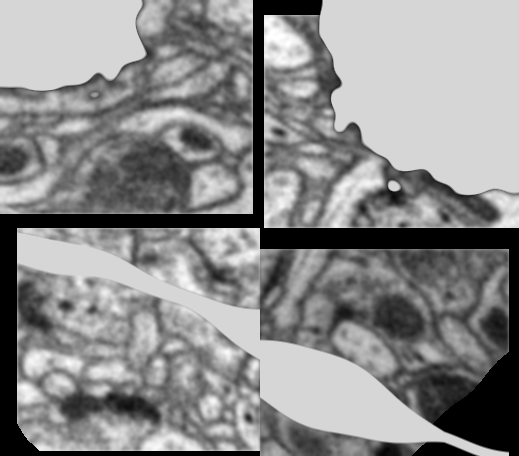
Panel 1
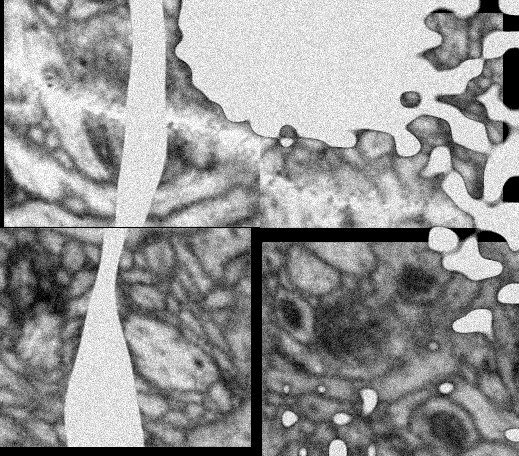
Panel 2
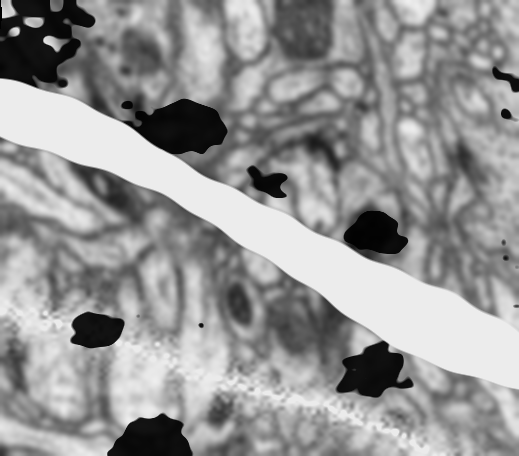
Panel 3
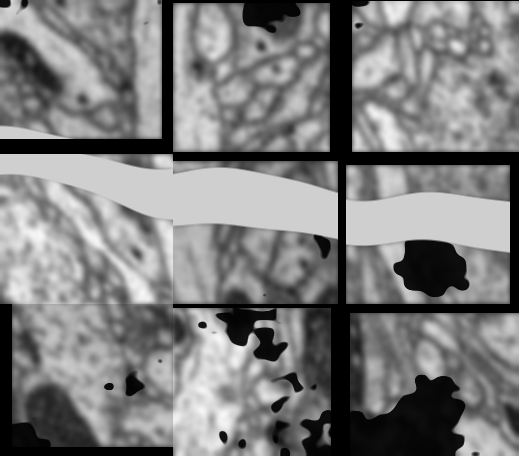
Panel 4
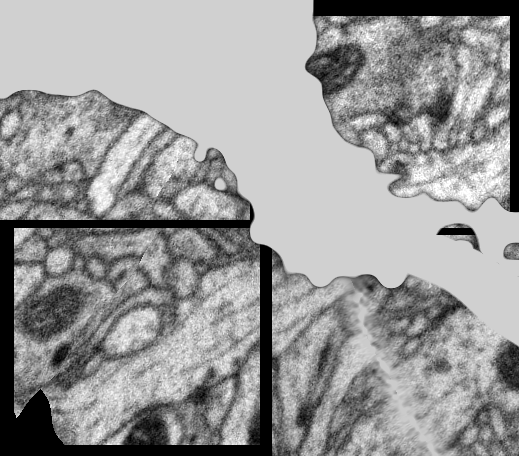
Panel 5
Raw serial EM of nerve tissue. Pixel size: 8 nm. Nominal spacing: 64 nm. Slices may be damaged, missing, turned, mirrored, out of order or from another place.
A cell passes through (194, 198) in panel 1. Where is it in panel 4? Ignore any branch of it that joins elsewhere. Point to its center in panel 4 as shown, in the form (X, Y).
(259, 236)

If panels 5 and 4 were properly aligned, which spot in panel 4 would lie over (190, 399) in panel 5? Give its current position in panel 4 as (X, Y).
(126, 38)

